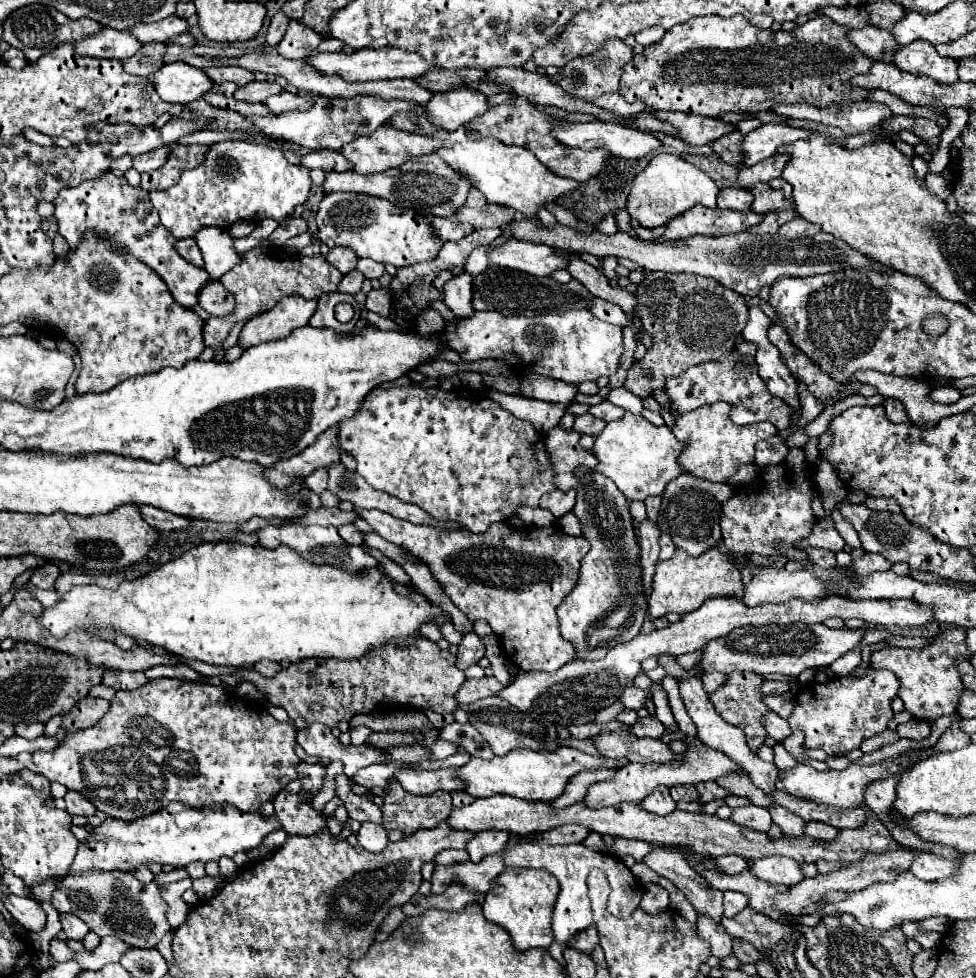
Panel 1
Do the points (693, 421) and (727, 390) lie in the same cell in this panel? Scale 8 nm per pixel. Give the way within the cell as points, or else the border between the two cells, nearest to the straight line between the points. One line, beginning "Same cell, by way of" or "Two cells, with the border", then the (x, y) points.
Two cells, with the border (680, 414), (693, 411), (693, 409), (697, 409), (701, 405), (725, 402), (733, 405), (730, 418), (734, 424), (745, 426), (765, 421), (771, 423)

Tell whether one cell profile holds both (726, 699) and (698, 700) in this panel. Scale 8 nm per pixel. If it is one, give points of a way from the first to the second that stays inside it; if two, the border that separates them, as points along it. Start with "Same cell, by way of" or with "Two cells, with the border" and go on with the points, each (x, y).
Two cells, with the border (709, 695), (709, 699), (713, 702), (719, 715), (727, 723), (732, 723), (734, 726), (739, 727), (745, 733), (751, 751), (756, 752)

